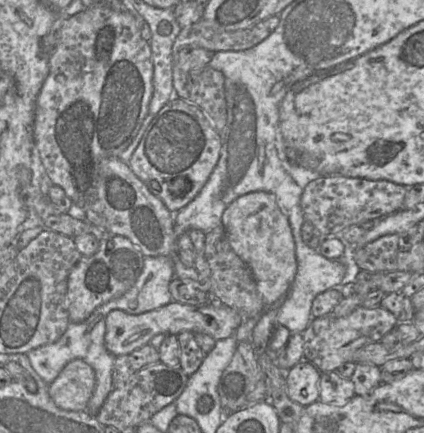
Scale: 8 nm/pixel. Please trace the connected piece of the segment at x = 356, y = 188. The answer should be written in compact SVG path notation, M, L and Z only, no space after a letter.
M321 176L303 188L300 205L305 221L311 222L321 235L341 237L341 233L350 226L402 209L407 188L388 180Z

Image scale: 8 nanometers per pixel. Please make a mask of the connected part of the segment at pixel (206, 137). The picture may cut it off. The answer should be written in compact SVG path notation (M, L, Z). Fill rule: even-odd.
M174 96L151 120L127 164L149 190L165 204L168 210L178 212L189 204L206 184L218 163L220 152L220 133L213 127L205 113L193 103ZM178 177L186 178L190 184L189 189L181 196L172 194L168 188L169 182Z

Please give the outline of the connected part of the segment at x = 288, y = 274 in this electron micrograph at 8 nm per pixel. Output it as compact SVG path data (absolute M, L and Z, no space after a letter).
M255 191L238 197L223 212L222 224L231 248L251 269L266 308L279 307L293 284L297 261L291 226L275 195Z

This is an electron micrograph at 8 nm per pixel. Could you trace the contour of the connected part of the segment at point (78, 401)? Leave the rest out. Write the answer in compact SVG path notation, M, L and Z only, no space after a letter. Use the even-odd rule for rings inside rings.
M82 359L70 361L49 384L49 395L59 408L85 411L96 384L95 372Z

